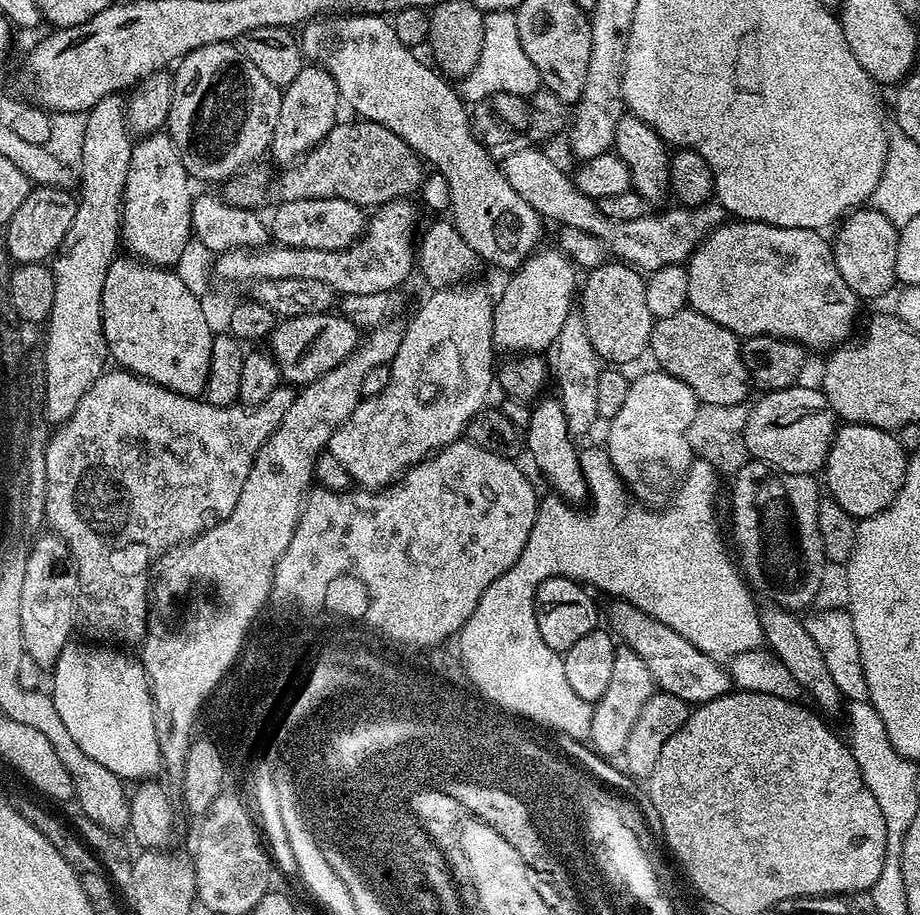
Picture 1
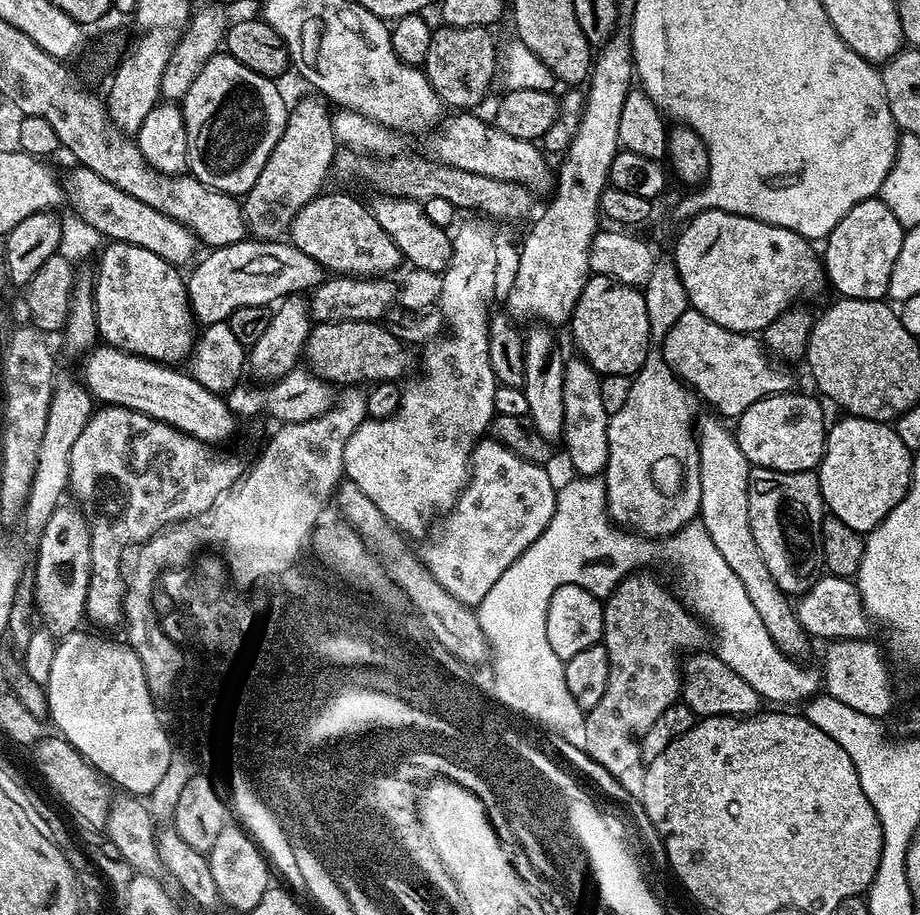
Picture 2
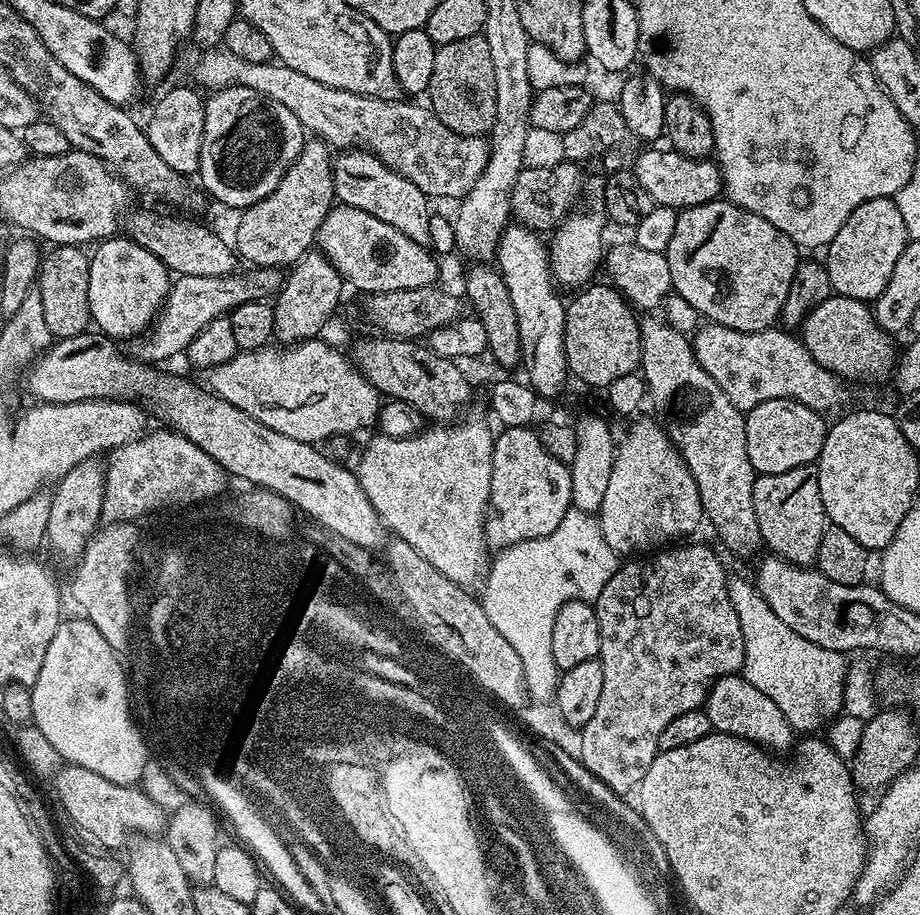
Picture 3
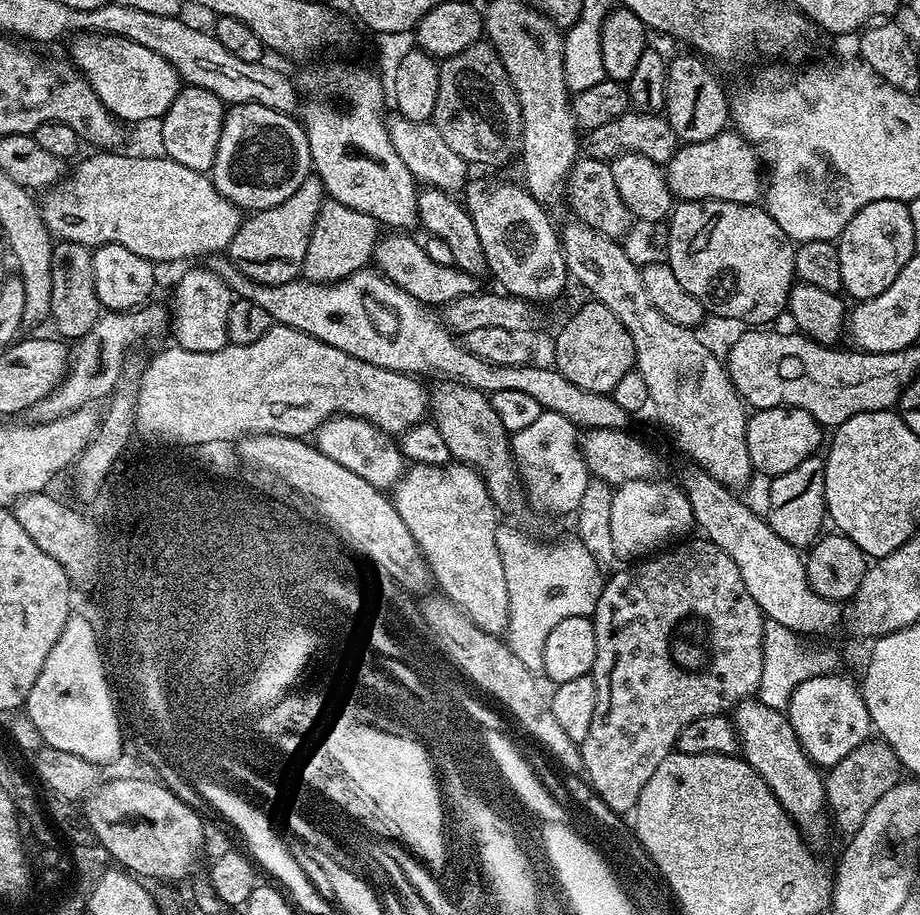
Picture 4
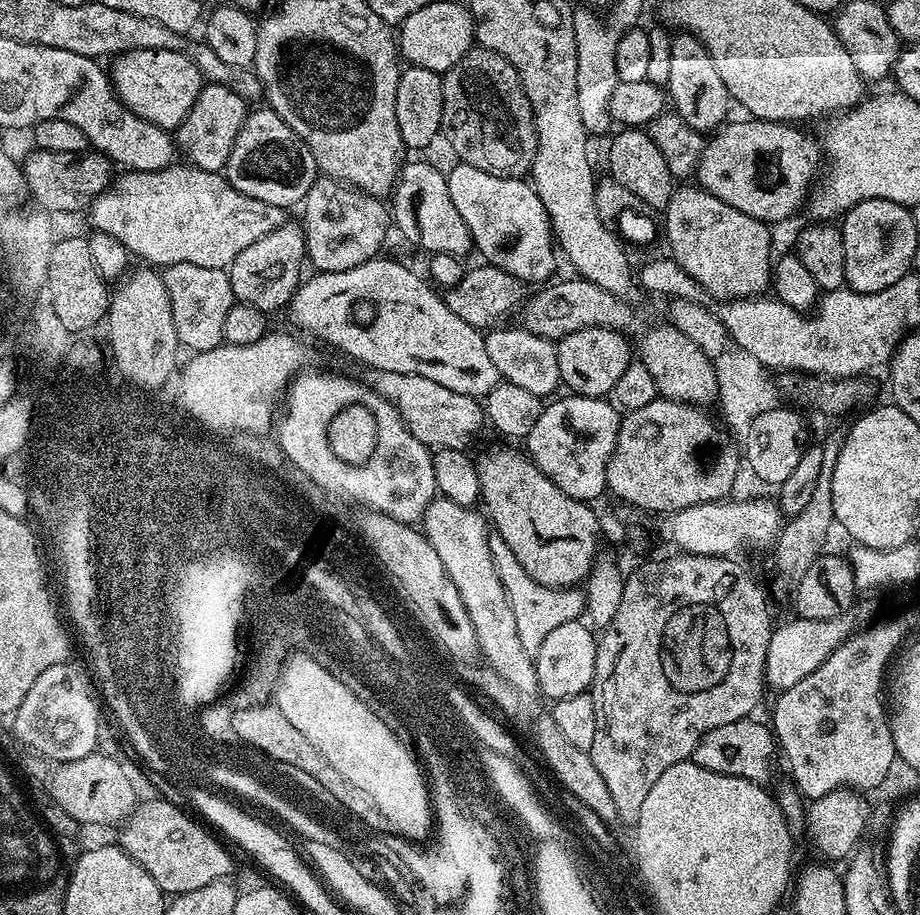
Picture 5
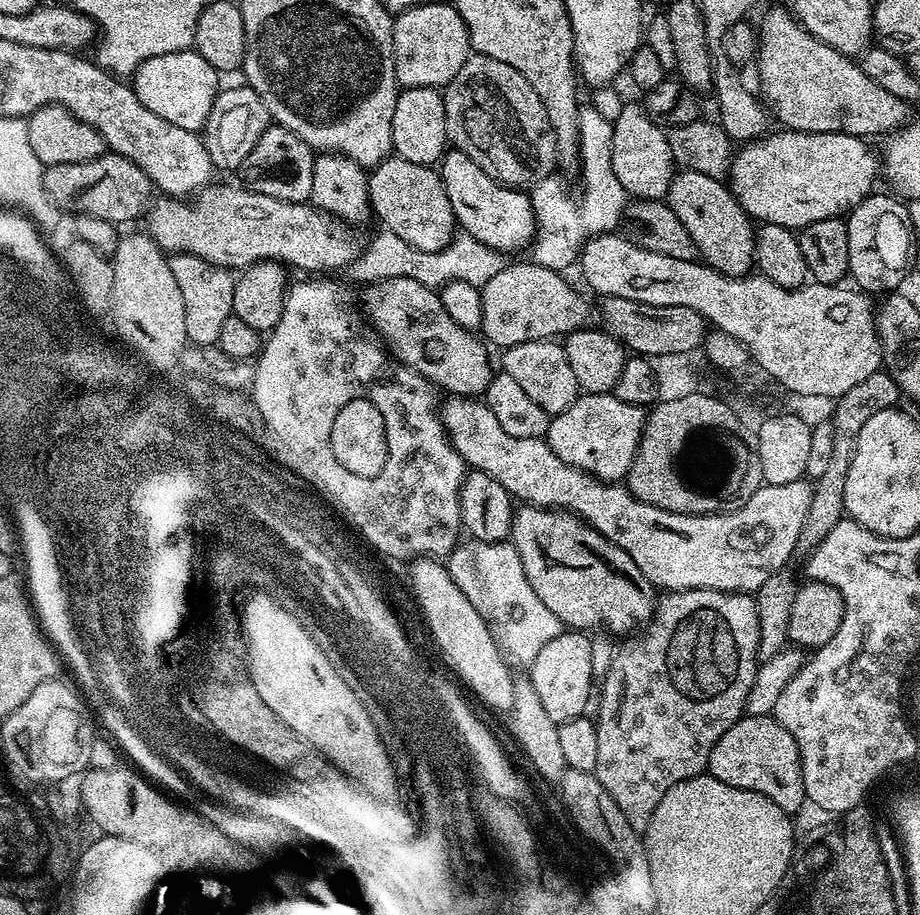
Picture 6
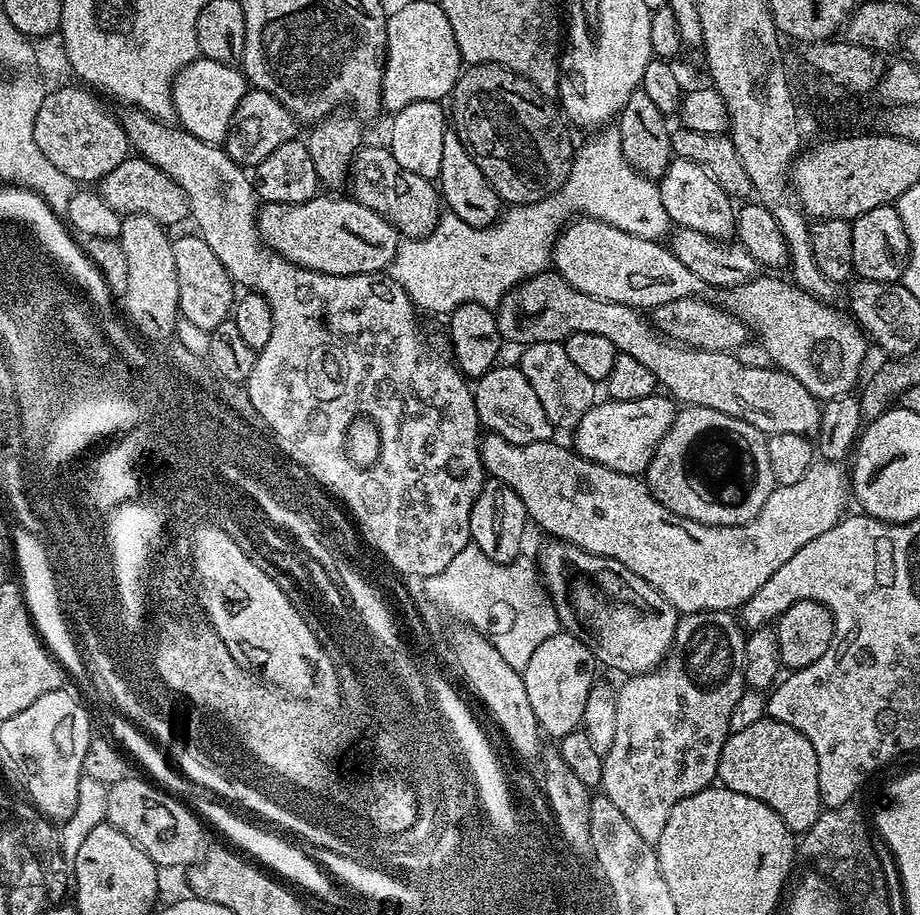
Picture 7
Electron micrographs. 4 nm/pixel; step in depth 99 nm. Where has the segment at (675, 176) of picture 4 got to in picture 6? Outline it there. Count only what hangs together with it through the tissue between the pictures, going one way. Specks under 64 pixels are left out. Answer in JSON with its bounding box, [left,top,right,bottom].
[726,131,882,230]

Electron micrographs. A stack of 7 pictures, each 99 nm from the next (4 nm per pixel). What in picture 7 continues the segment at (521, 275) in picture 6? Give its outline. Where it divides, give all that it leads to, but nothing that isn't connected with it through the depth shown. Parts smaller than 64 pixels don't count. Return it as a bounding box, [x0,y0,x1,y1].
[495,271,821,437]

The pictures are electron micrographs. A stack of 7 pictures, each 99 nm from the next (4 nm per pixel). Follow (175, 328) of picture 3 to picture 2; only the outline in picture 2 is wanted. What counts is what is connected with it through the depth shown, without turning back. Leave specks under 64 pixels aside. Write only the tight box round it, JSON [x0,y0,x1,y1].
[186,238,326,326]

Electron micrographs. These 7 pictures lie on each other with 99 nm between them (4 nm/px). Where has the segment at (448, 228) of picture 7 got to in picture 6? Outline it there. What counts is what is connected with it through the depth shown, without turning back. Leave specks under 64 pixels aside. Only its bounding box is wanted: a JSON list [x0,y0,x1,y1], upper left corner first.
[342,107,630,290]

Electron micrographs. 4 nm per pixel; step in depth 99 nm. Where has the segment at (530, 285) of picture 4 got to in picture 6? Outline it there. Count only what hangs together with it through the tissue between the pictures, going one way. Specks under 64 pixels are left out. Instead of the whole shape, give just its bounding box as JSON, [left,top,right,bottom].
[438,151,536,254]

